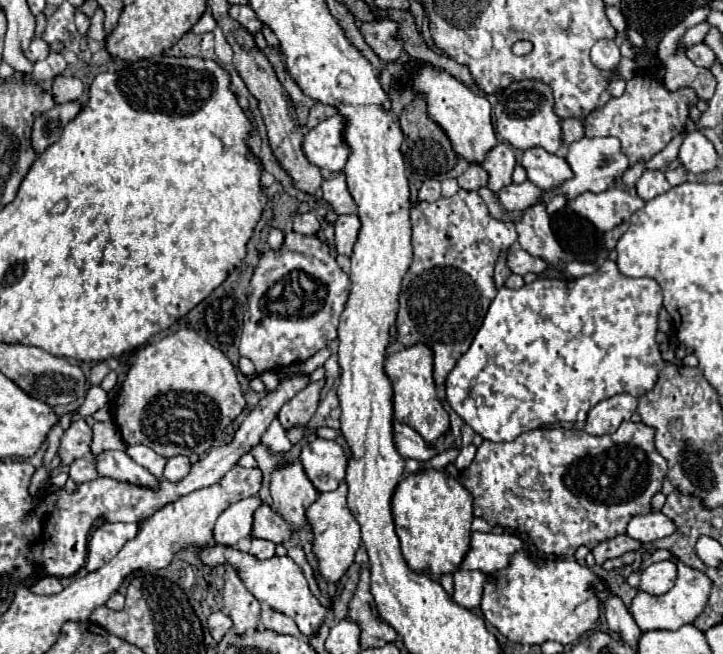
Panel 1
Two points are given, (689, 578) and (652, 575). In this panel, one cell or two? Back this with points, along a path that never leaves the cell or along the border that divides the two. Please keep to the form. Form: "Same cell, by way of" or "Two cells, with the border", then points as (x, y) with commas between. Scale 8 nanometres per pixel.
Two cells, with the border (639, 590), (646, 591), (646, 593), (655, 596), (664, 595), (664, 593), (670, 591), (676, 584), (678, 576), (677, 564)

